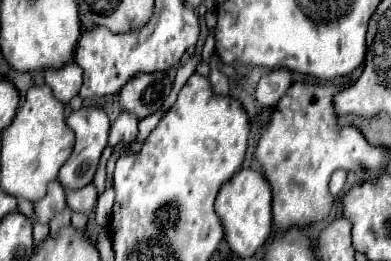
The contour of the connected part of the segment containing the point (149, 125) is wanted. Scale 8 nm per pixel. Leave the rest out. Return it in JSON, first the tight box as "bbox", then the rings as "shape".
{"bbox":[138,110,164,142],"shape":[[[158,110],[158,112],[154,112],[152,116],[146,116],[144,120],[140,120],[140,132],[138,132],[138,142],[142,142],[142,140],[146,140],[146,136],[156,128],[156,124],[160,122],[160,118],[164,116],[164,112],[162,110]]]}

